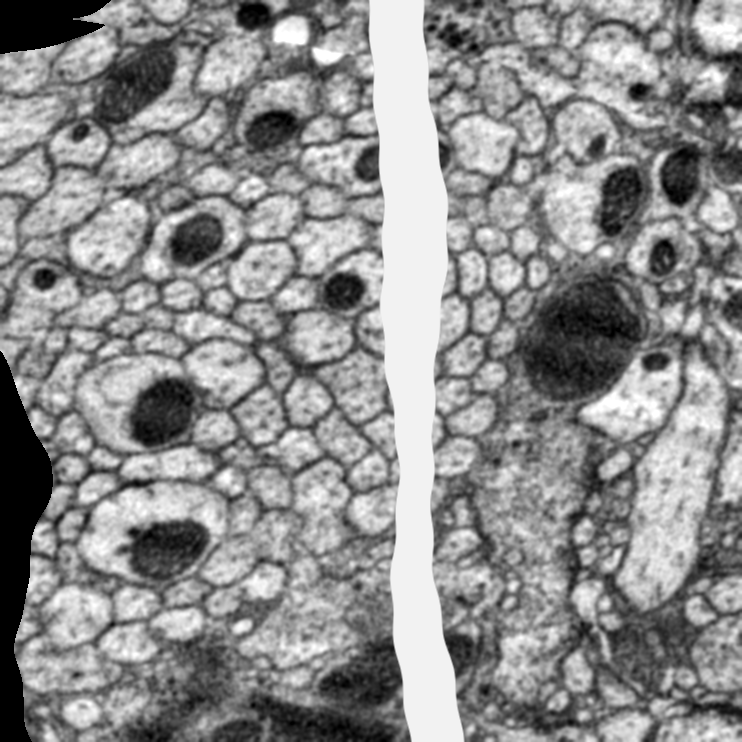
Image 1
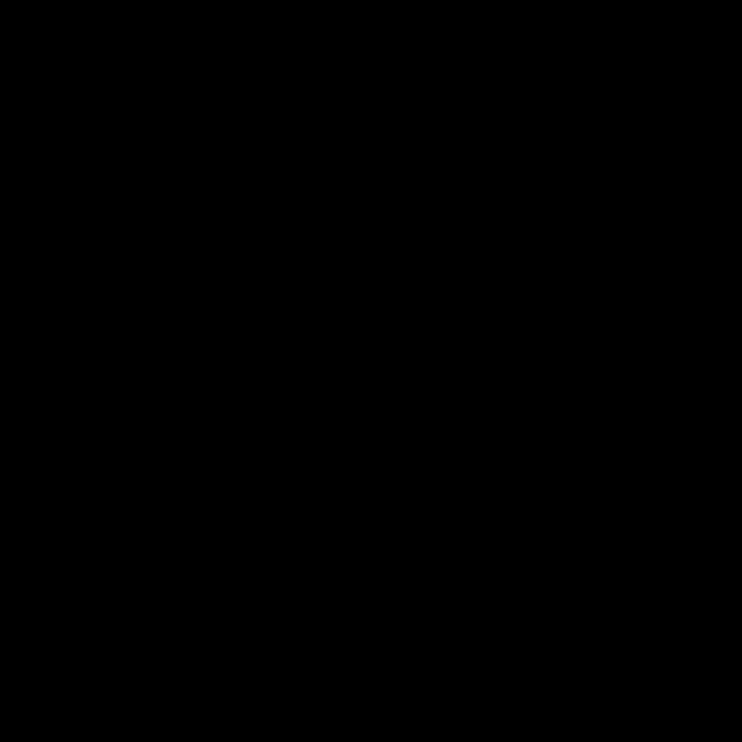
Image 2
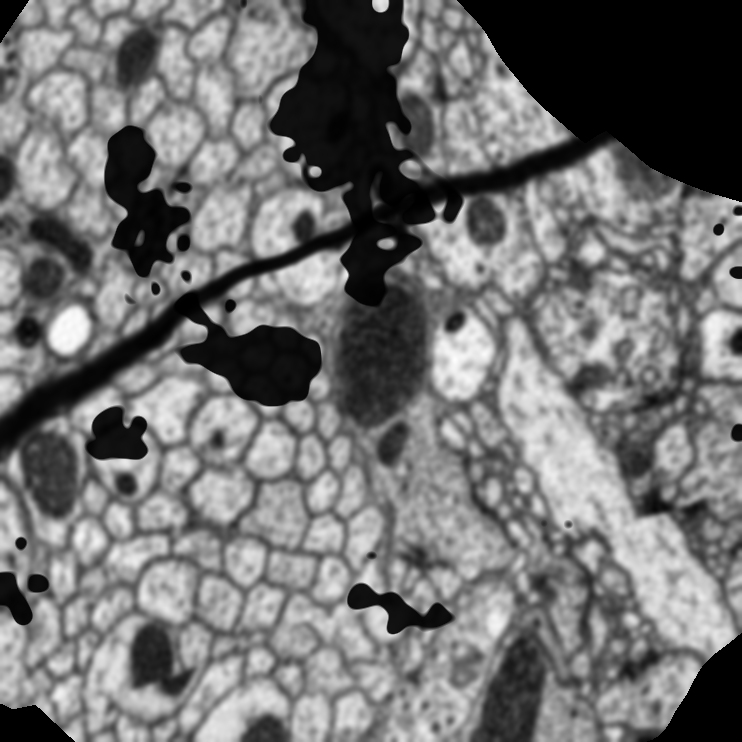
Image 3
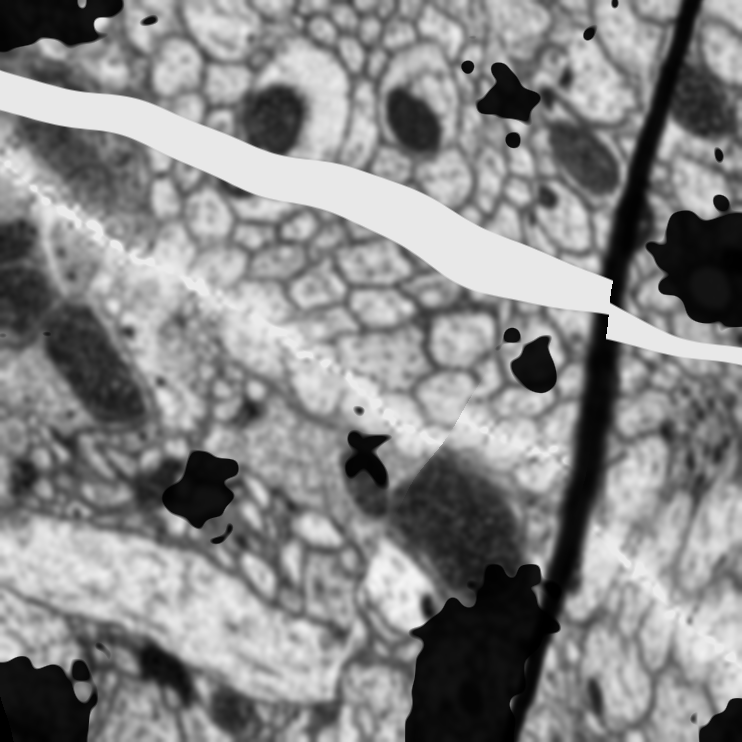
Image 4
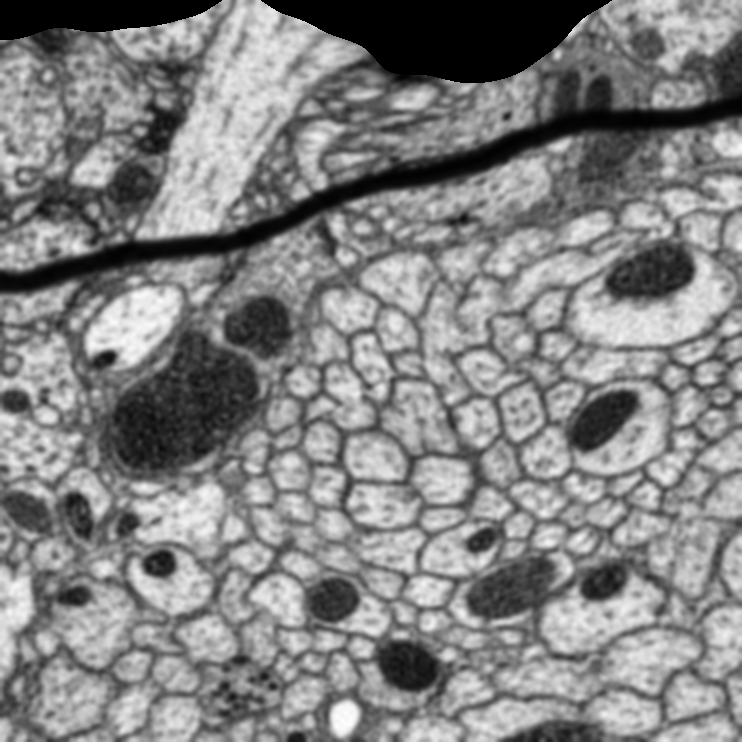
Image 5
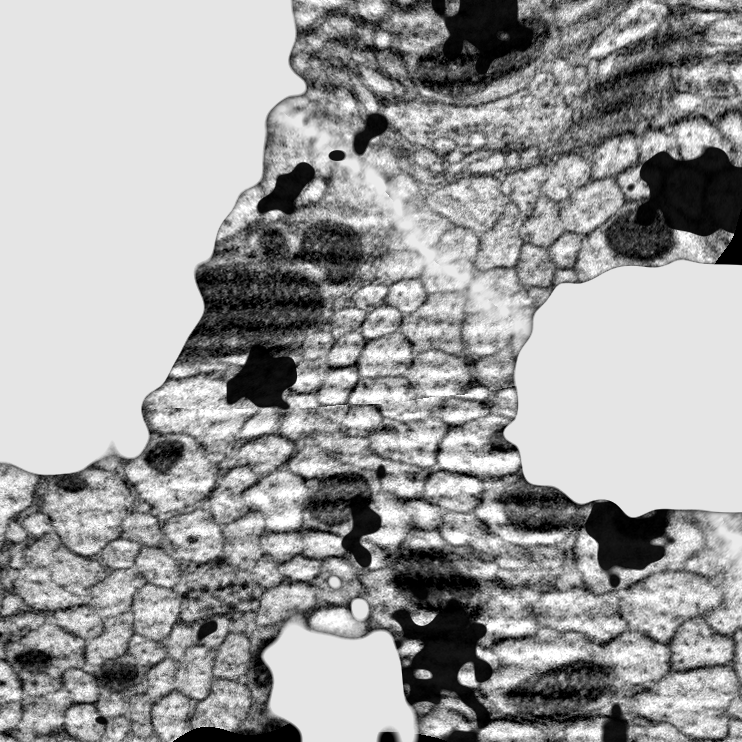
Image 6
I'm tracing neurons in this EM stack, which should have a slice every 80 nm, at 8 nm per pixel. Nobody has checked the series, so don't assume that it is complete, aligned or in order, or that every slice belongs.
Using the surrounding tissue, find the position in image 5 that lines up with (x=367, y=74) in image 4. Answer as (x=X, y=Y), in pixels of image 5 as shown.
(x=667, y=364)

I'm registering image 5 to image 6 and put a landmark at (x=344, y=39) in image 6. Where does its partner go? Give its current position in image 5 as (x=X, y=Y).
(x=285, y=181)

